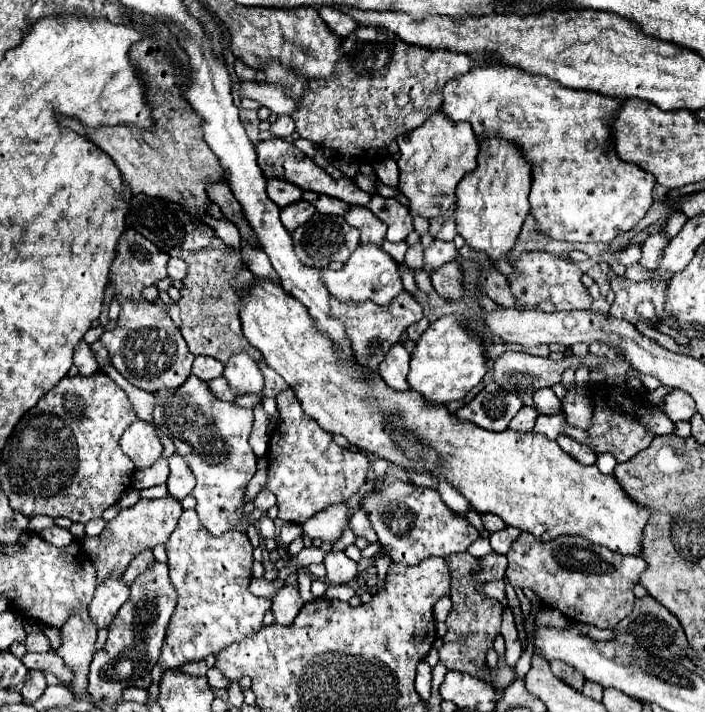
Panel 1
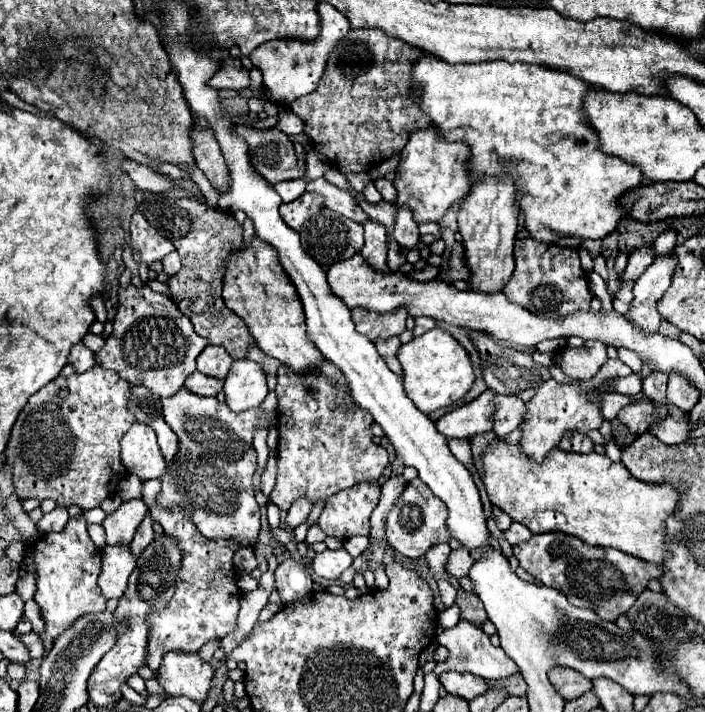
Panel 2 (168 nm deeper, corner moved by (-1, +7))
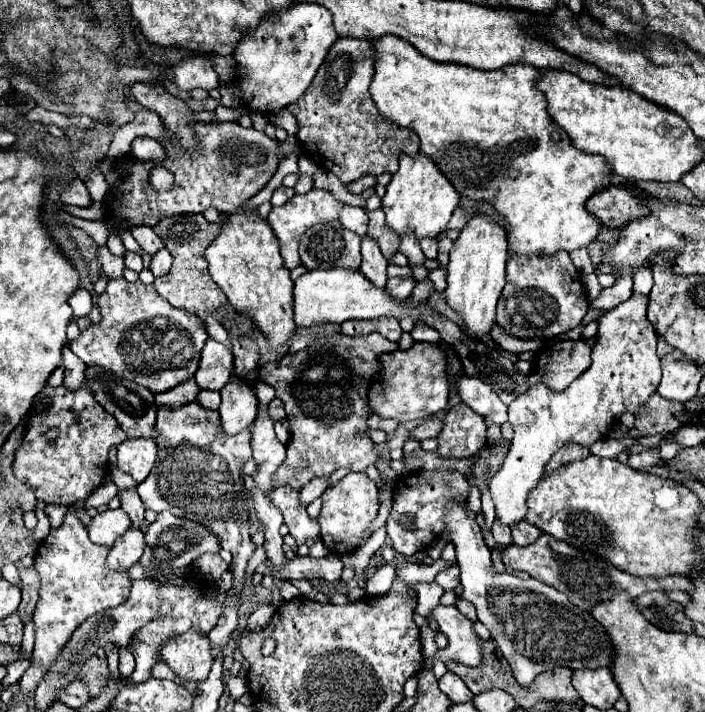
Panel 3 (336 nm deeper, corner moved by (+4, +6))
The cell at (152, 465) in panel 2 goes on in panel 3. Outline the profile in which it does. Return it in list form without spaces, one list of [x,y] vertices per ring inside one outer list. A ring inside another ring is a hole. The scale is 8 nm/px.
[[[127,439],[117,449],[117,467],[141,483],[149,475],[155,455],[157,445],[153,439]]]

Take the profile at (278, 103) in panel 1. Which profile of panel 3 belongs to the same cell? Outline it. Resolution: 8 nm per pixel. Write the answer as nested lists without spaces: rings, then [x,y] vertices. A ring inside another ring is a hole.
[[[189,57],[173,67],[173,83],[177,89],[191,91],[191,89],[215,89],[219,87],[219,77],[211,67],[211,61],[207,57]]]

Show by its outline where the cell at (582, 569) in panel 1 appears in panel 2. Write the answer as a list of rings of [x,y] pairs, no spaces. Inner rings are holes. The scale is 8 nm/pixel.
[[[562,532],[532,536],[514,546],[514,556],[520,562],[520,568],[530,572],[538,582],[560,590],[574,606],[594,610],[606,622],[614,622],[618,616],[626,614],[636,598],[646,590],[648,580],[662,576],[662,566],[644,562],[614,548],[590,546],[576,536]]]

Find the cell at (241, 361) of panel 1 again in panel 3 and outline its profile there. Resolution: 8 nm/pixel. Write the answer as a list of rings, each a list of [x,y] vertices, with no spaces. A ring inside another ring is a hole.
[[[231,377],[229,383],[221,389],[221,427],[227,435],[237,435],[247,429],[257,417],[257,395],[249,383],[241,383]]]

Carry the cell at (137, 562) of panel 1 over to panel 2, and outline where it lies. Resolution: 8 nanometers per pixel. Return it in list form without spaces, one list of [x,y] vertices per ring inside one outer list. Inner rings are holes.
[[[146,516],[144,522],[138,526],[136,534],[134,534],[134,540],[130,544],[130,550],[134,556],[140,556],[144,552],[144,548],[154,540],[154,534],[152,534],[152,518]]]

